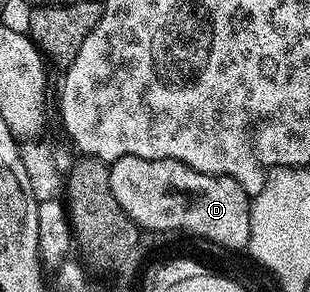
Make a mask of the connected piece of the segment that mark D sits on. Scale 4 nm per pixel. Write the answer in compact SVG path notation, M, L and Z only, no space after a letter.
M123 157L108 165L110 175L110 191L114 191L114 199L118 199L118 207L130 215L141 230L155 229L161 231L165 226L182 225L184 233L187 228L196 232L207 233L227 245L242 245L248 235L247 210L252 206L246 190L234 179L215 177L202 171L194 171L194 167L186 167L186 163L174 159L142 159L141 157Z

